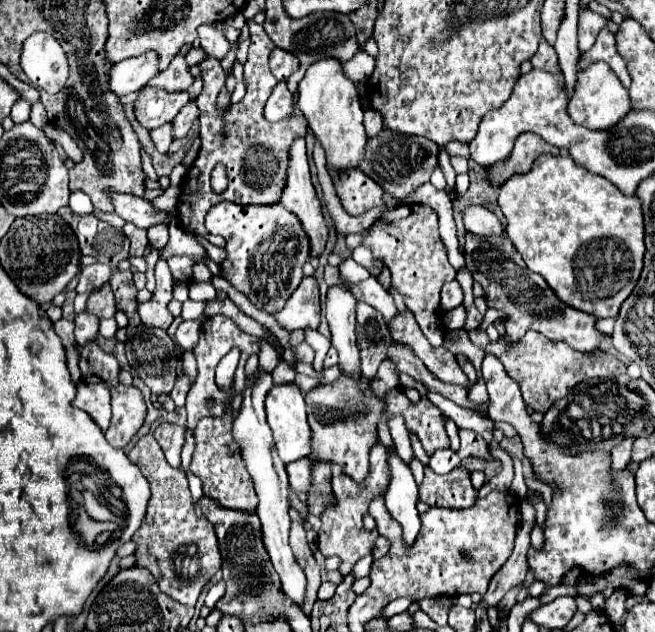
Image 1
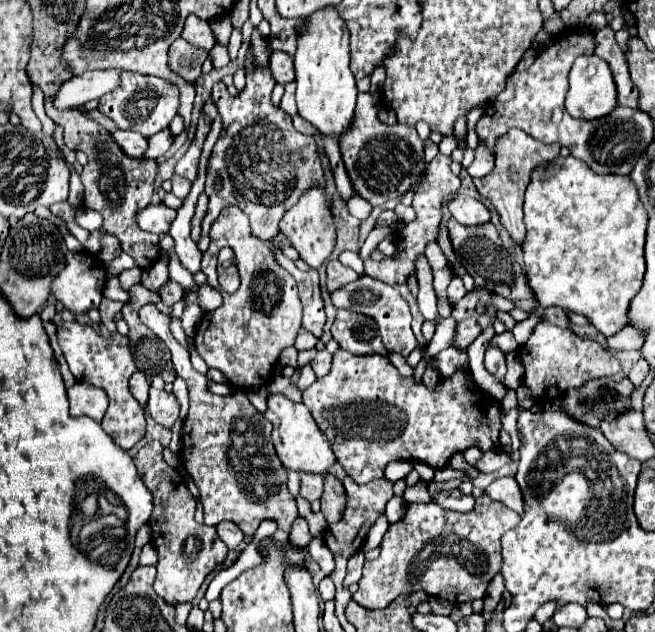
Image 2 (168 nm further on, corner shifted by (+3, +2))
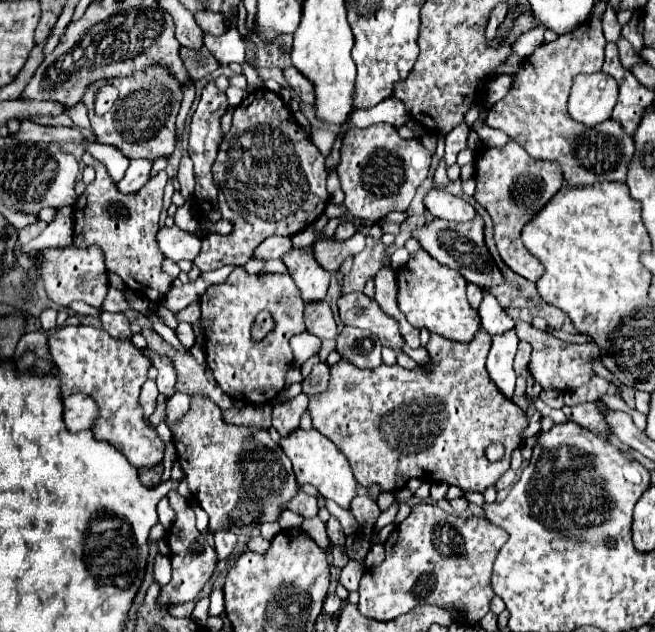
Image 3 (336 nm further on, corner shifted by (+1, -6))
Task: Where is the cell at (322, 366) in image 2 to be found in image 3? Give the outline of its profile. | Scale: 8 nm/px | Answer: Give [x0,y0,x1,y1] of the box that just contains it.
[302,363,330,395]

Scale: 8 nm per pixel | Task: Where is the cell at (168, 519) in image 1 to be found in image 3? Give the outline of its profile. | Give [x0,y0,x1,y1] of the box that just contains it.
[158,491,218,609]

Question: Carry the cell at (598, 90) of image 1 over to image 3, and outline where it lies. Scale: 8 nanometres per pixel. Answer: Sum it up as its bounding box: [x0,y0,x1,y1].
[568,71,618,127]

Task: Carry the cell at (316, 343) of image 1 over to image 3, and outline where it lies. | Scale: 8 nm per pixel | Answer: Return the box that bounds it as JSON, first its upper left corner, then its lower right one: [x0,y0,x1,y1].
[272,393,308,437]

